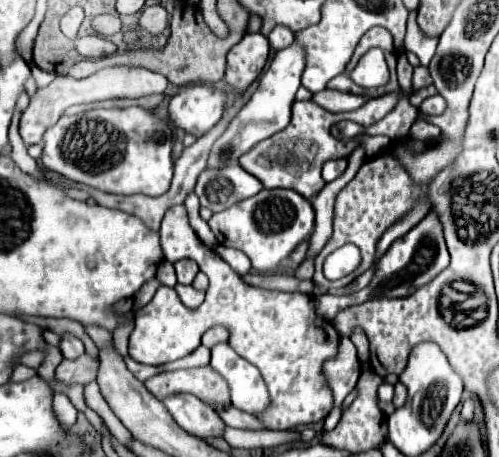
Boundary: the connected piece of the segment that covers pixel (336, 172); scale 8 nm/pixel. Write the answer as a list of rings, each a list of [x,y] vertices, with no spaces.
[[[347,158],[328,160],[322,167],[322,178],[324,178],[326,182],[328,182],[328,180],[335,180],[346,170],[347,165]]]

